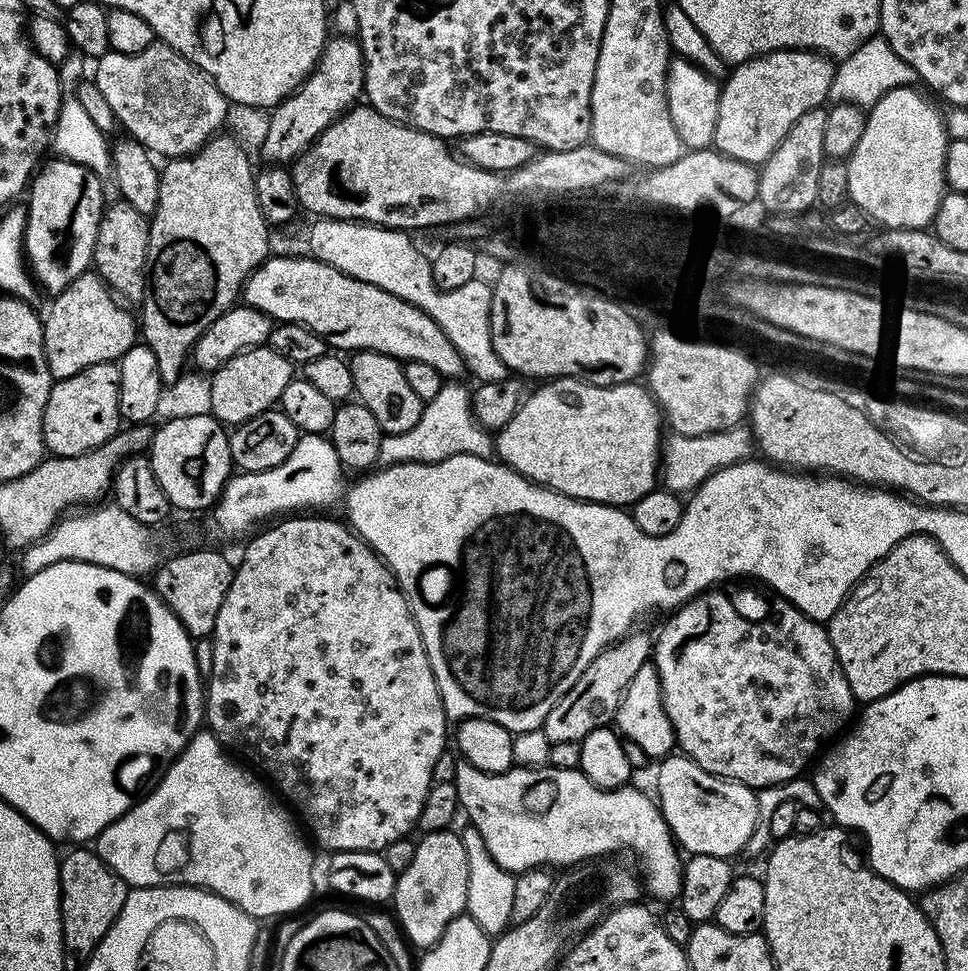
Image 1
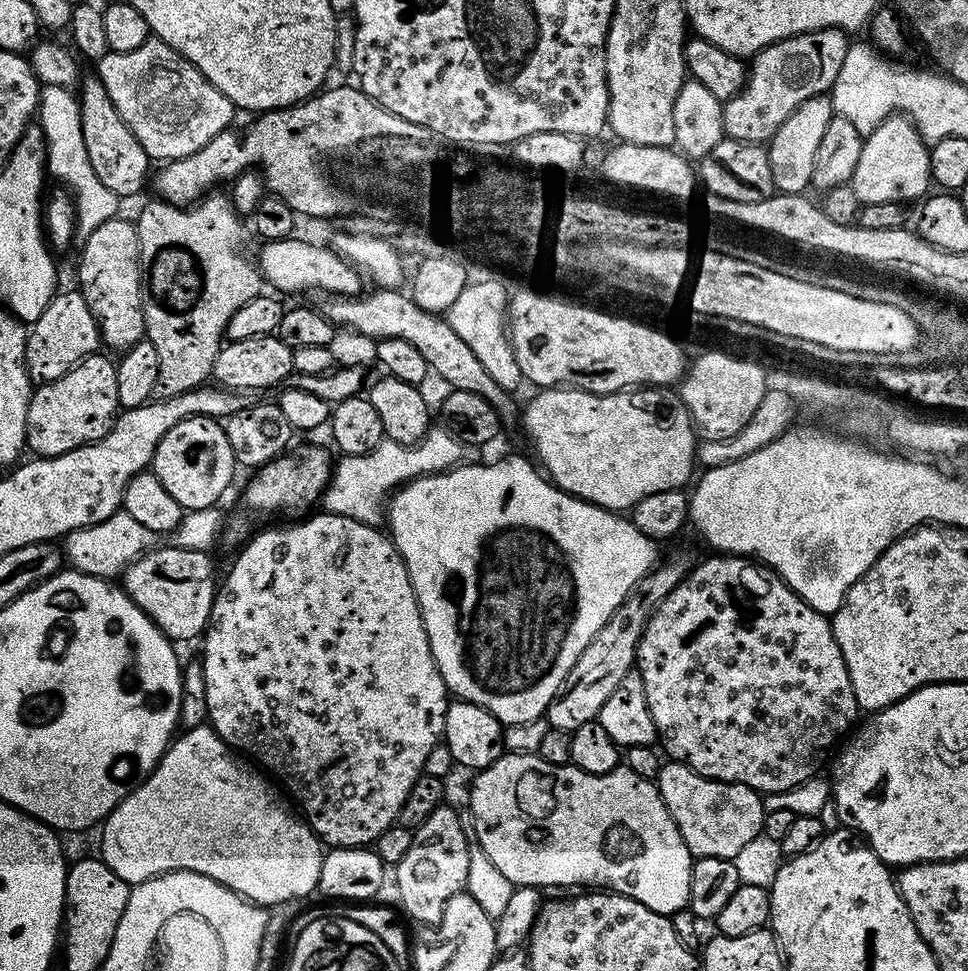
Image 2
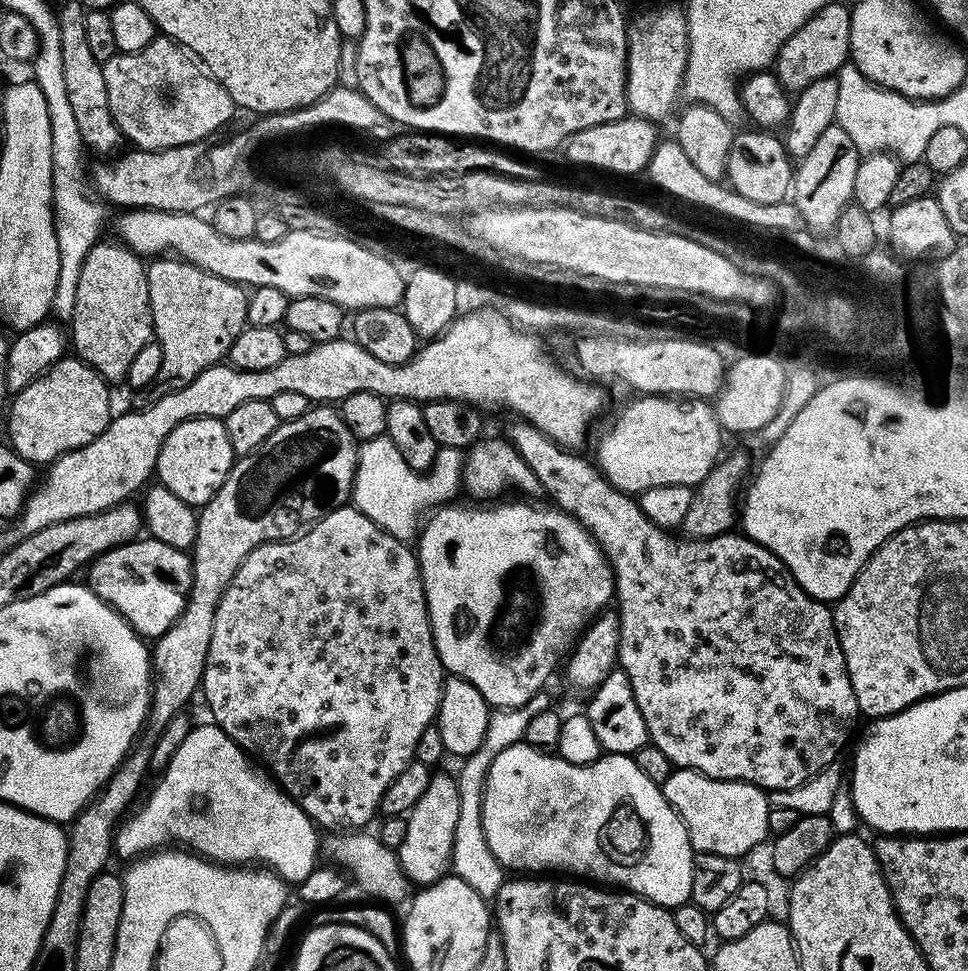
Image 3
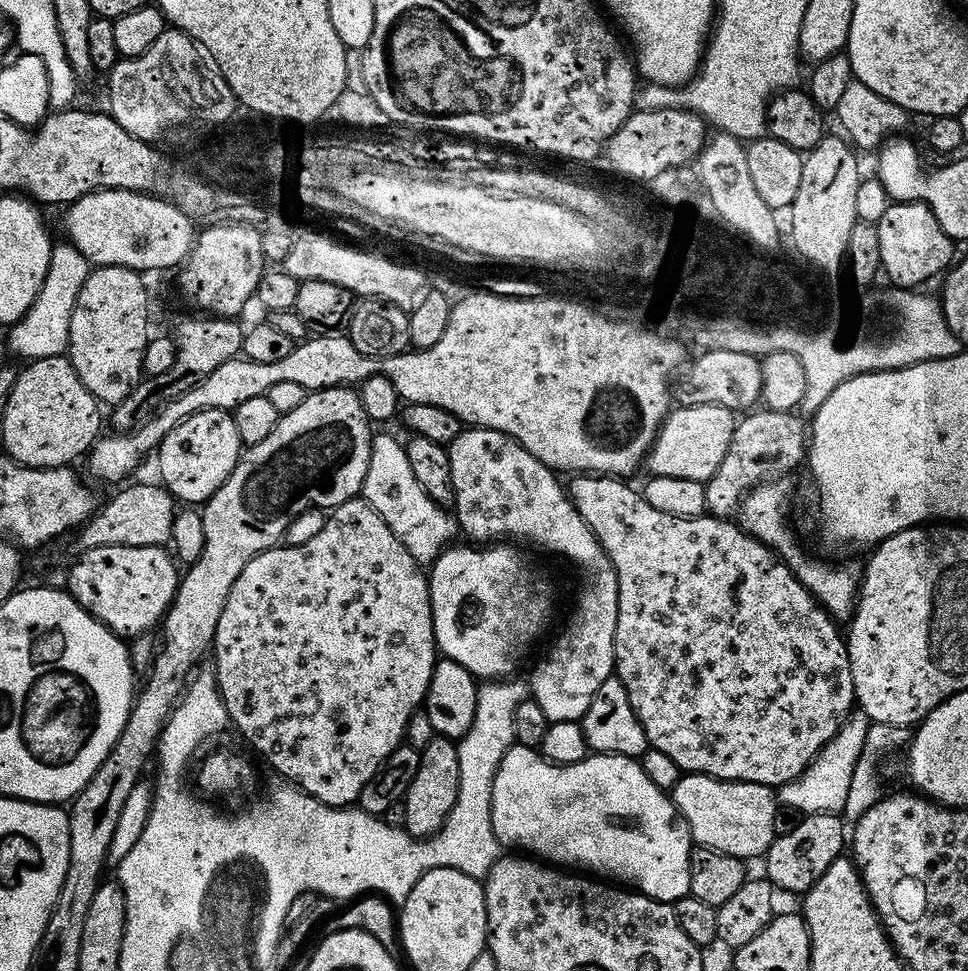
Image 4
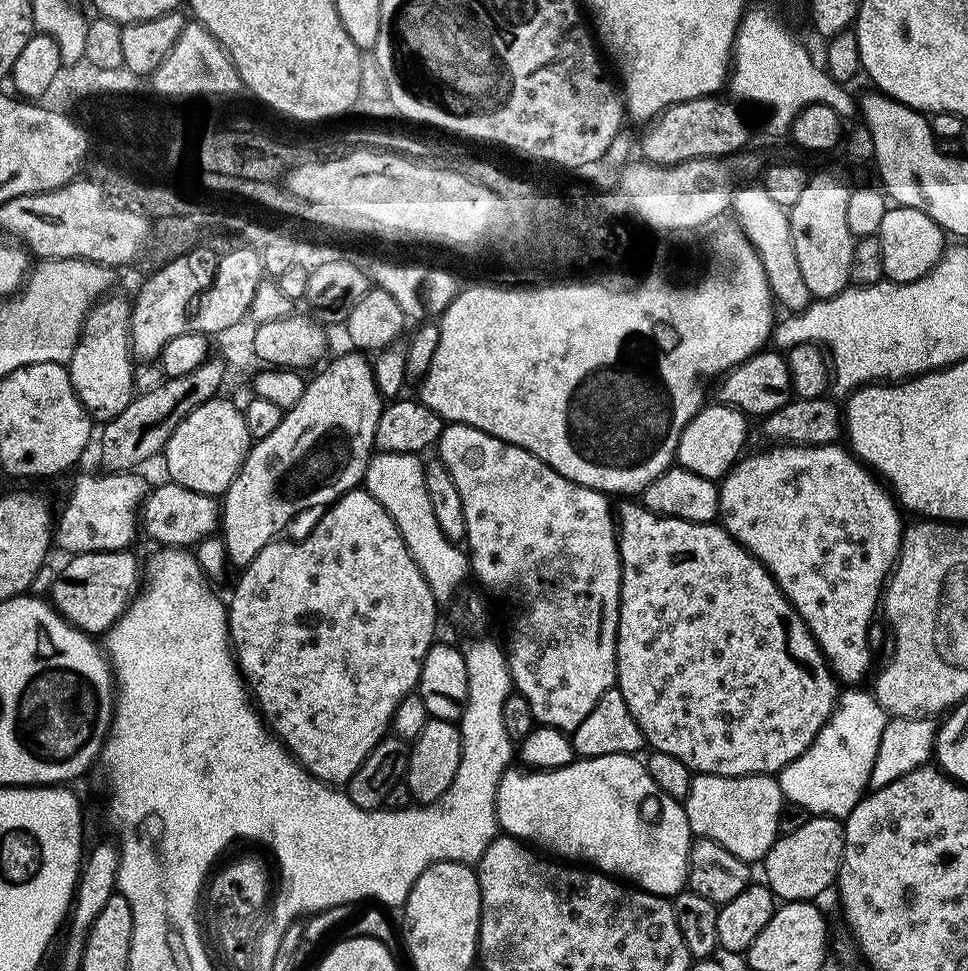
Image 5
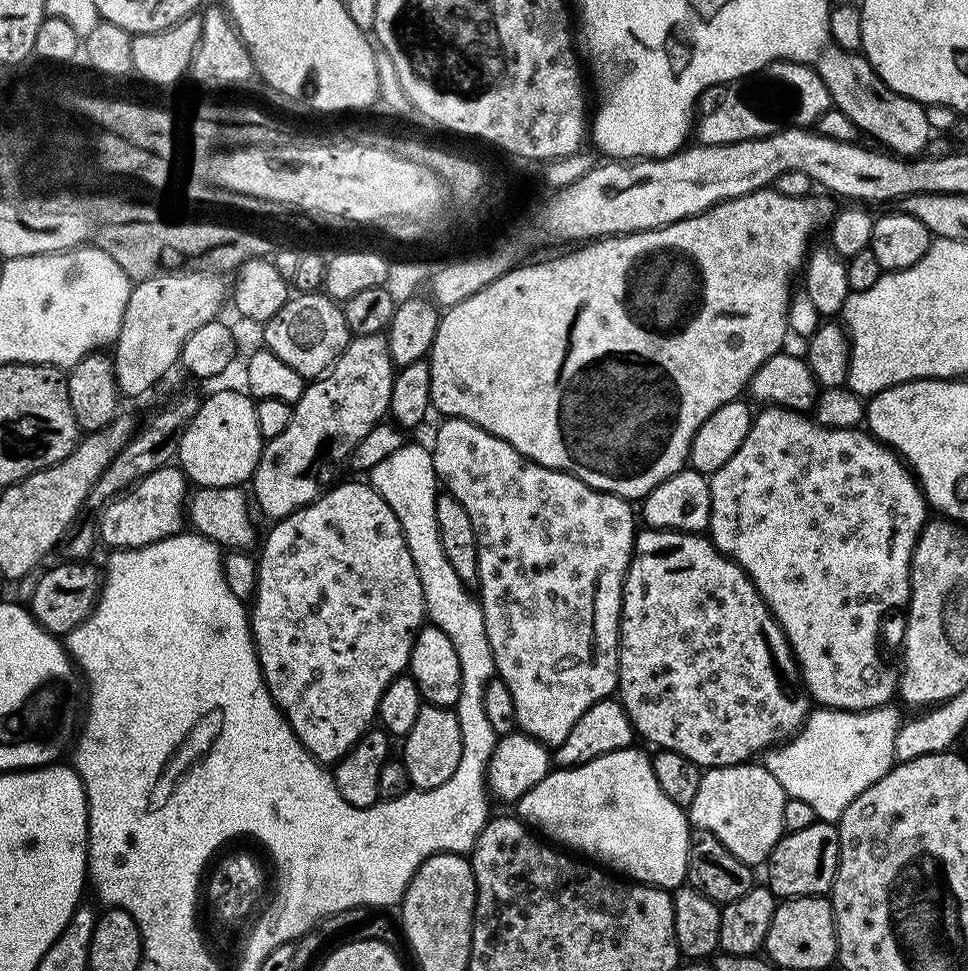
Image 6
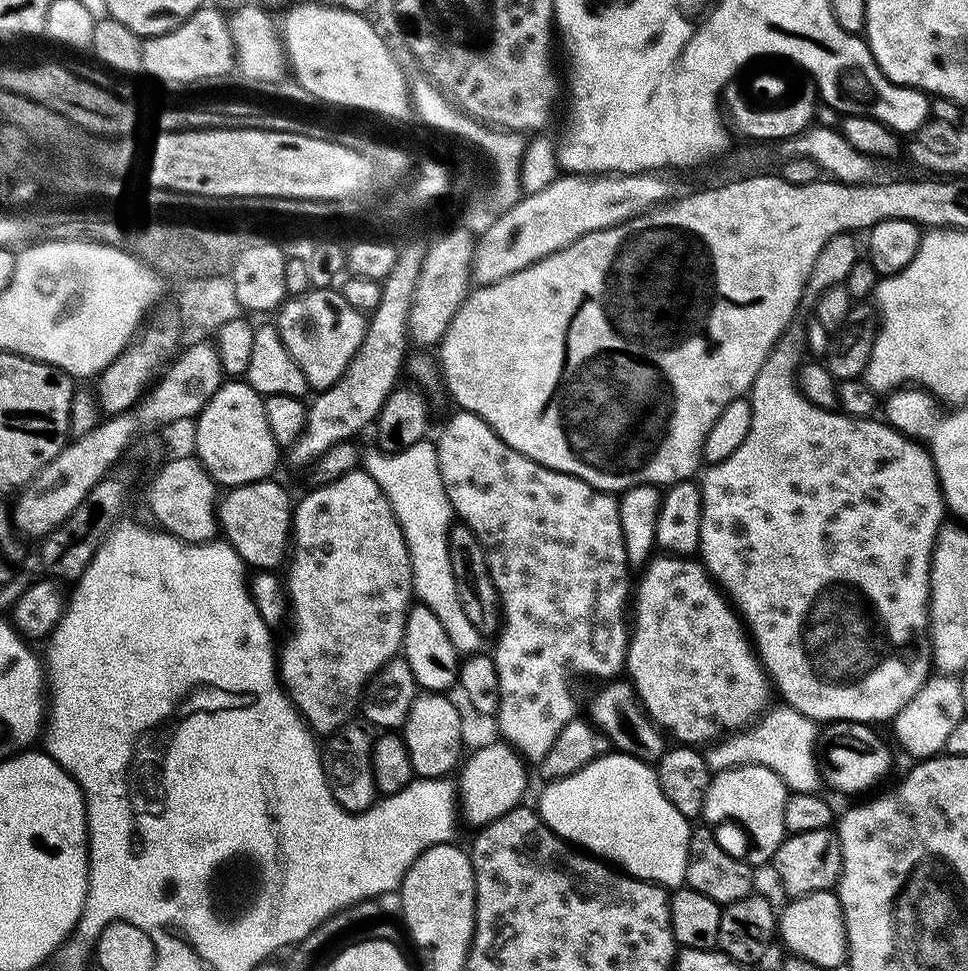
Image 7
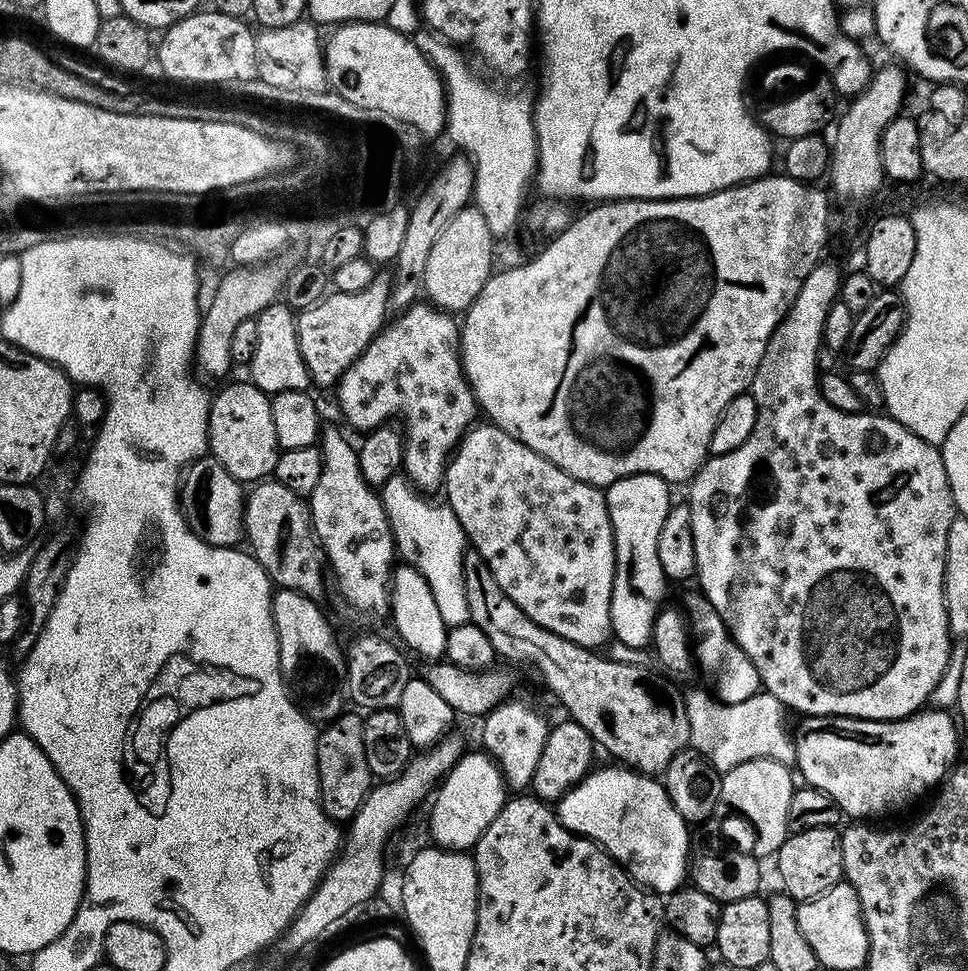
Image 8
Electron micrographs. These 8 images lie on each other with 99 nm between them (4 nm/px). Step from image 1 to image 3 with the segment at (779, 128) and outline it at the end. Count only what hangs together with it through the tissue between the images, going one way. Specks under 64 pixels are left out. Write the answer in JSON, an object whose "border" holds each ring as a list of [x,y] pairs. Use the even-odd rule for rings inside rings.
{"border":[[[830,2],[818,10],[810,19],[780,47],[776,56],[774,71],[780,85],[795,94],[802,91],[810,82],[818,82],[818,78],[835,76],[843,64],[850,60],[850,18],[852,9],[846,3]]]}

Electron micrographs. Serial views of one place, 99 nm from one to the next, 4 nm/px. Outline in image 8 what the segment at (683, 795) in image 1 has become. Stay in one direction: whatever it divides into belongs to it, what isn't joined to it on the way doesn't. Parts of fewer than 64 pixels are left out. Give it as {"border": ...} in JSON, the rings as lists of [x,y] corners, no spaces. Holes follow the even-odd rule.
{"border":[[[751,760],[734,766],[720,777],[720,803],[726,809],[733,808],[740,816],[745,816],[756,831],[757,857],[775,857],[782,842],[790,835],[788,815],[790,814],[790,798],[794,781],[793,769],[782,762],[773,760]]]}

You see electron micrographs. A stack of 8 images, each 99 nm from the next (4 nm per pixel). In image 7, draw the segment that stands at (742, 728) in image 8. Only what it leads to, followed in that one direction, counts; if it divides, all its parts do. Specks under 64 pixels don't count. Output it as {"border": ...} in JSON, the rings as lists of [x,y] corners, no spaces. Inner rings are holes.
{"border":[[[787,706],[769,707],[768,711],[754,724],[735,733],[727,741],[716,742],[707,749],[708,766],[713,773],[725,772],[730,766],[741,764],[757,764],[766,766],[782,778],[789,793],[820,792],[822,784],[822,764],[818,759],[818,724],[806,714]],[[817,728],[817,732],[816,732]],[[732,740],[732,741],[731,741]],[[728,756],[732,760],[728,760]]]}

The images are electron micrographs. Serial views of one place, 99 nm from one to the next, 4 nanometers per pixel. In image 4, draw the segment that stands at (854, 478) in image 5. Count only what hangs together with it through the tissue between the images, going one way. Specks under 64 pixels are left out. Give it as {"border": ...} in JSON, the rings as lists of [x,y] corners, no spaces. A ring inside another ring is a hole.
{"border":[[[772,478],[763,484],[757,484],[744,493],[738,509],[738,523],[745,532],[760,540],[767,548],[772,549],[788,568],[802,582],[802,586],[816,599],[816,603],[837,621],[844,622],[851,617],[856,606],[856,593],[862,579],[848,562],[829,562],[827,559],[815,560],[804,553],[802,545],[792,533],[792,524],[788,521],[788,511],[792,508],[792,488],[784,478]],[[828,563],[828,564],[827,564]]]}

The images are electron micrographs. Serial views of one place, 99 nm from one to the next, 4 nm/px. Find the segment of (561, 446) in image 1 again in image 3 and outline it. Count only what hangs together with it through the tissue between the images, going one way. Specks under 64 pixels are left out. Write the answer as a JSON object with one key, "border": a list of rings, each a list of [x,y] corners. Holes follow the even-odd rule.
{"border":[[[640,394],[612,420],[596,444],[595,463],[614,487],[639,494],[654,486],[698,486],[721,459],[722,429],[711,403]]]}

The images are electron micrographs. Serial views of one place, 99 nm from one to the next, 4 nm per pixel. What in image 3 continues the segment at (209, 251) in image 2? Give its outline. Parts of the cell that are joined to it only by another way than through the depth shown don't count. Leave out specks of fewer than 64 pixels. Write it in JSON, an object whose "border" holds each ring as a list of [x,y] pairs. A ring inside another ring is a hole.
{"border":[[[156,258],[147,265],[147,269],[152,330],[155,343],[162,346],[162,366],[158,366],[158,374],[152,379],[152,383],[142,390],[143,403],[152,404],[162,398],[162,394],[182,390],[182,386],[186,386],[186,382],[194,382],[194,378],[198,378],[202,370],[221,363],[227,357],[234,338],[238,338],[240,331],[248,324],[249,293],[234,281],[218,278],[188,260]]]}

